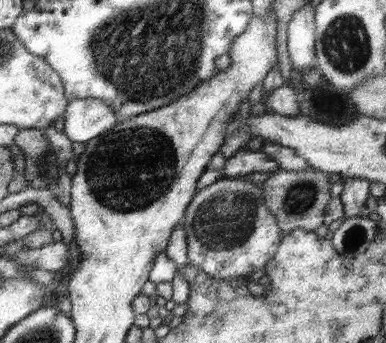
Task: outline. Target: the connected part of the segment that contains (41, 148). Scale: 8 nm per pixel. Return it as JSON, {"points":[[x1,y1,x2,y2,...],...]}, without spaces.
{"points":[[22,129,17,145,24,152,26,167,24,176,28,185,34,189,48,190,61,175,59,158,51,153,45,131,40,129]]}

